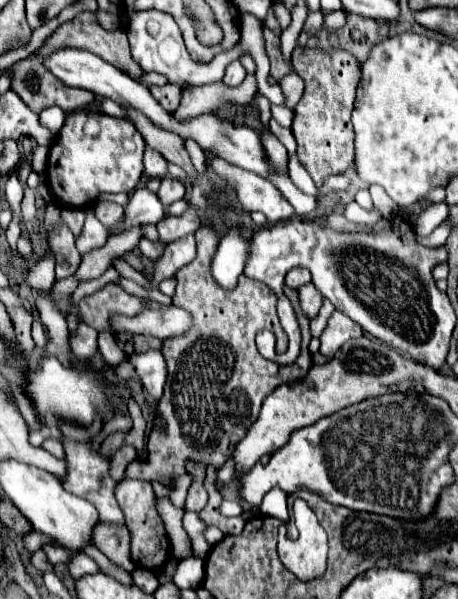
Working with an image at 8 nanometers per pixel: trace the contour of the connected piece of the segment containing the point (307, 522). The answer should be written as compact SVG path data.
M295 500L293 504L293 528L295 534L289 532L291 524L281 524L279 526L279 544L277 544L277 554L283 566L299 576L299 580L312 580L324 574L327 568L328 538L325 530L321 528L319 520L315 520L315 514L307 506L305 500Z

